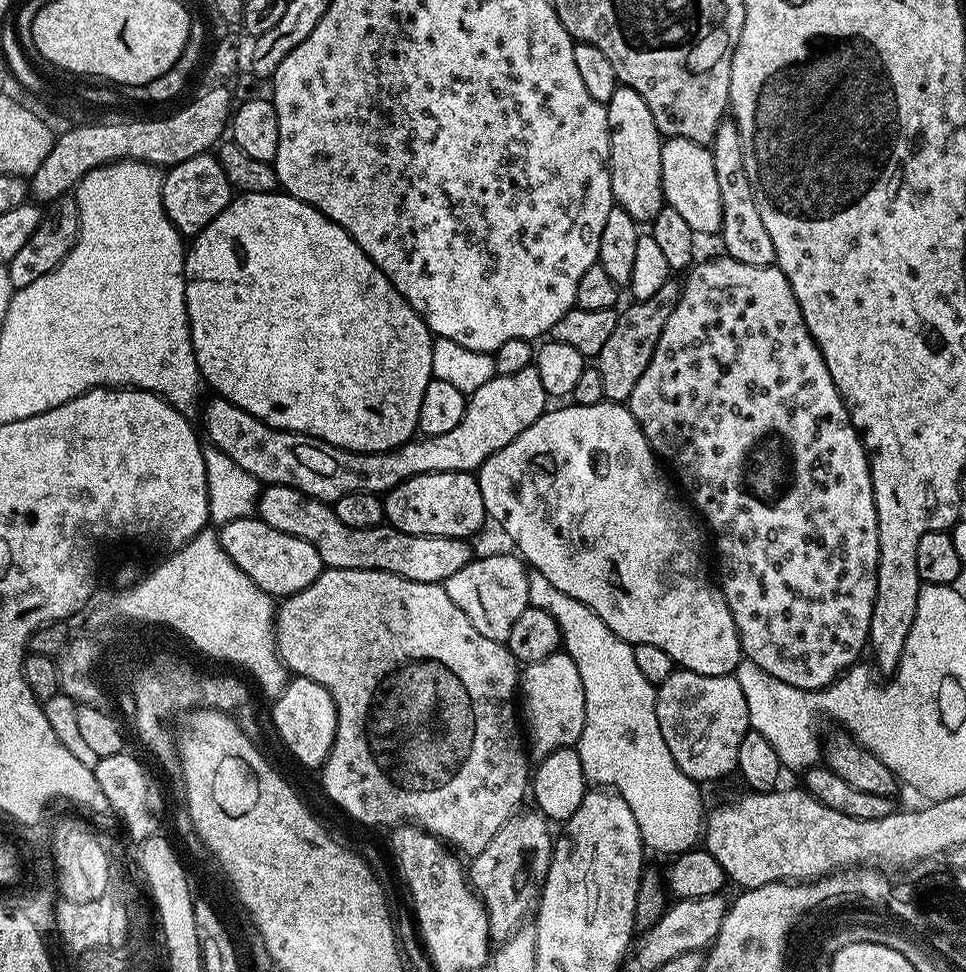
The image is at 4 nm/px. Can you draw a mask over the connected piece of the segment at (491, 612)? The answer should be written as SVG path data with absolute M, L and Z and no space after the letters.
M519 555L484 556L481 560L472 560L461 566L457 572L443 577L442 583L446 594L450 594L450 602L470 618L474 630L478 634L486 634L486 638L494 638L506 642L510 638L510 629L514 622L530 605L529 569Z

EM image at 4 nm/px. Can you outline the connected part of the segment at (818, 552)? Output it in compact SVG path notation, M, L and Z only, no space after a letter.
M727 258L699 264L687 273L688 281L683 281L678 306L674 306L674 314L666 318L666 326L662 326L662 338L658 338L658 346L654 346L650 366L642 370L642 378L638 378L626 406L638 422L646 442L650 442L652 451L670 472L672 467L671 475L678 484L680 479L679 487L692 491L691 507L702 517L707 531L716 535L716 552L720 555L718 583L738 630L741 653L754 662L754 666L766 670L766 674L795 688L814 692L828 687L847 672L869 647L870 614L874 610L878 574L878 518L868 453L852 425L844 399L834 386L834 378L830 378L830 370L826 370L826 362L810 330L804 325L802 310L794 298L794 290L790 290L786 274L775 266L746 266L746 262Z

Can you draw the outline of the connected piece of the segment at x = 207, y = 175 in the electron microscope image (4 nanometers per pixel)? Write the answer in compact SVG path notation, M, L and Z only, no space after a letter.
M205 154L186 158L186 162L171 165L163 173L162 202L170 222L180 231L181 237L195 238L228 203L234 199L234 190L215 155Z

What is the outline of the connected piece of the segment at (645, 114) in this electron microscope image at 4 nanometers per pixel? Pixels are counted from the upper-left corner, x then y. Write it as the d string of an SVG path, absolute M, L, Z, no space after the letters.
M618 86L606 107L612 133L608 155L612 199L638 222L650 222L666 207L662 186L662 137L654 126L650 106L646 106L638 90Z

